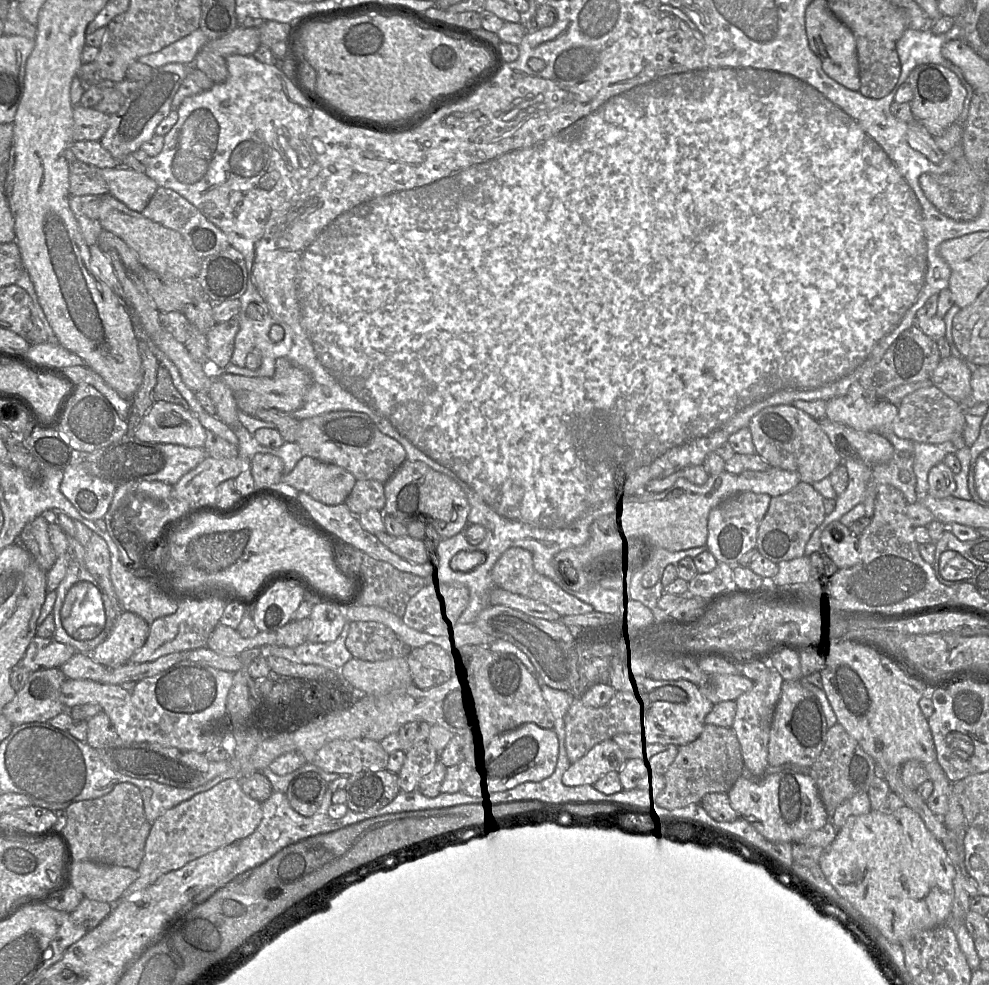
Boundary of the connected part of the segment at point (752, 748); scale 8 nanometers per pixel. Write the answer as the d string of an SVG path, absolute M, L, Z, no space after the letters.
M770 667L769 672L754 682L754 686L736 700L736 714L732 724L740 743L745 771L751 777L763 776L768 764L768 741L775 707L779 700L784 680Z

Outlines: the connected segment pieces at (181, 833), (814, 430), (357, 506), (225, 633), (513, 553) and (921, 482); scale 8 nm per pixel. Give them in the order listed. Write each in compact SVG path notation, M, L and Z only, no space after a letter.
M239 778L225 779L212 789L199 793L170 808L152 824L146 840L144 856L137 869L138 878L123 892L122 897L128 897L148 887L163 874L179 869L198 857L231 843L238 843L241 839L249 836L257 829L262 817L261 803L252 799L243 791Z
M794 405L769 406L760 410L749 422L748 429L756 453L770 467L795 472L808 484L821 481L841 464L841 457L832 446L819 421Z
M357 480L344 503L355 515L369 509L382 510L385 506L384 483L376 480Z
M219 623L208 639L207 647L220 655L238 656L247 649L276 643L276 632L259 632L253 638L244 638L236 629Z
M512 547L503 553L492 568L491 578L494 587L500 587L512 593L542 602L561 616L583 615L595 611L591 605L570 595L555 582L538 573L534 567L532 554L521 547Z
M948 441L941 444L914 443L913 472L916 477L917 501L928 494L928 474L932 467L941 463L947 454L956 453L955 445Z

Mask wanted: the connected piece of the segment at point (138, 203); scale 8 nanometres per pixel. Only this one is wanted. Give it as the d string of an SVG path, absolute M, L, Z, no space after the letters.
M122 165L101 168L98 172L106 182L109 194L138 213L142 213L158 188L157 183L146 173Z

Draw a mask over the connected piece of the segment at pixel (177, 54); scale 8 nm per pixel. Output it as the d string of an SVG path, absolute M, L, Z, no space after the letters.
M197 28L189 35L164 47L160 51L139 57L137 61L151 68L158 68L168 63L193 65L198 52L208 41L203 31Z

